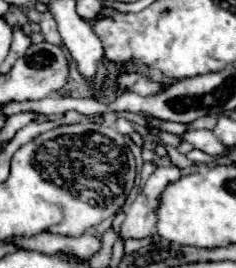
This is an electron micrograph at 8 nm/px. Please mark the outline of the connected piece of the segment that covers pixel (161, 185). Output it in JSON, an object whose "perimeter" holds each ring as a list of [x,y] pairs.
{"perimeter":[[[177,166],[169,168],[155,168],[155,172],[145,180],[145,186],[137,194],[135,202],[131,204],[121,236],[127,238],[147,238],[155,234],[155,222],[157,222],[157,208],[161,202],[161,192],[181,178],[181,170]]]}

